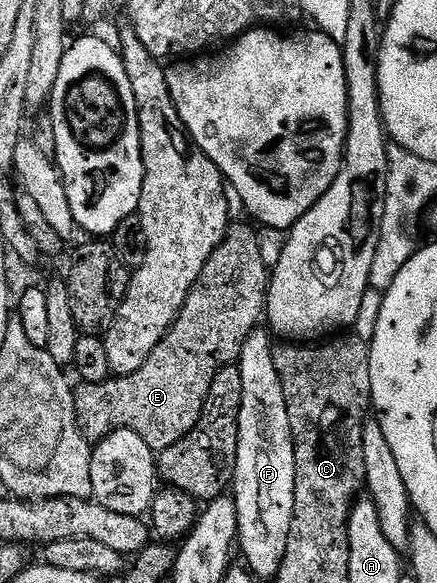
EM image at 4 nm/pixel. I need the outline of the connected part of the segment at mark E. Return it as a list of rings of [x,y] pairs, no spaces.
[[[231,222],[225,241],[208,257],[208,265],[204,265],[196,285],[192,285],[173,327],[136,373],[111,377],[104,383],[82,383],[80,389],[74,391],[74,412],[85,439],[97,441],[114,431],[128,429],[140,433],[154,452],[161,453],[194,430],[202,416],[208,389],[212,389],[212,381],[216,381],[216,373],[239,362],[242,346],[266,314],[272,271],[260,257],[259,232],[246,223]]]

